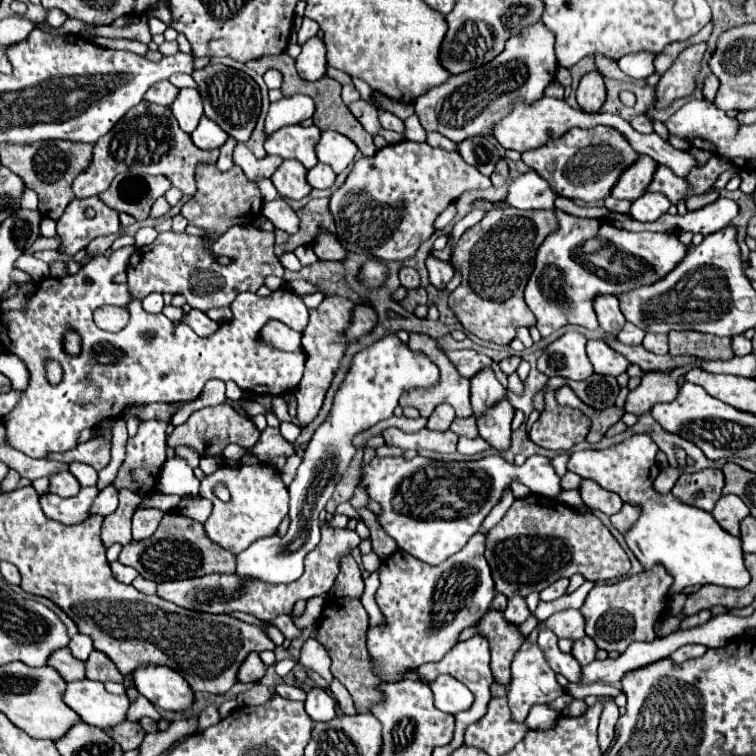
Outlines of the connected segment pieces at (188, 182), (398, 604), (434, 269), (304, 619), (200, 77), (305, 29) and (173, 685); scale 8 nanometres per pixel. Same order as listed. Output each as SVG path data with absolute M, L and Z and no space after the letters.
M143 101L141 105L129 109L129 113L125 113L125 117L117 121L117 125L105 137L101 137L101 141L97 141L97 145L93 145L91 163L73 181L73 191L81 199L101 195L105 189L109 189L117 173L129 169L131 163L139 163L145 173L163 175L171 181L173 187L181 189L184 195L193 195L197 163L215 163L218 156L219 149L197 149L191 141L191 135L179 129L169 107Z
M477 533L459 553L435 567L417 561L405 551L395 551L381 563L381 587L375 593L375 601L385 619L379 627L367 629L367 651L381 681L399 683L407 671L415 671L423 663L441 661L459 641L461 631L473 627L491 609L495 585L483 551L485 535Z
M429 255L427 259L427 269L429 269L429 279L431 279L431 285L439 291L443 291L447 287L447 283L453 279L453 269L449 263L445 261L439 261L435 259L433 255Z
M324 594L309 599L304 613L299 617L292 617L294 624L300 629L315 624L321 618L327 598L328 594Z
M207 65L205 69L197 69L193 79L199 85L199 93L203 97L203 109L209 119L213 119L229 137L239 143L245 143L259 119L261 113L261 93L259 85L243 71L225 67L225 65Z
M303 17L303 25L301 25L301 29L297 31L297 35L299 35L299 45L303 45L307 39L315 37L315 35L317 35L317 31L319 31L319 25L317 25L315 21L311 21L311 19Z
M141 665L133 673L137 691L153 705L169 711L183 711L193 705L195 697L187 681L163 665Z

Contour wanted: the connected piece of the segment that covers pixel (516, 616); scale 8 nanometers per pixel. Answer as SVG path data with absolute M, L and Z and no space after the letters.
M513 595L513 597L509 597L509 605L507 605L507 609L503 611L503 615L505 615L505 619L511 623L511 625L521 625L531 613L529 613L529 609L527 609L527 605L525 605L525 599L521 597L521 595Z

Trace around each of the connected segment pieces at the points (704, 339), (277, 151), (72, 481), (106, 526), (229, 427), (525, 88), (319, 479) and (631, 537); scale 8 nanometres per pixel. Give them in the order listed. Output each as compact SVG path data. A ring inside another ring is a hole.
M673 331L669 333L669 355L693 355L701 359L731 359L731 339L705 335L697 331Z
M315 125L281 127L279 131L275 131L267 137L265 151L267 151L267 155L279 155L283 159L297 159L305 165L305 169L311 169L317 165L315 145L319 141L319 135L321 135L321 131Z
M61 471L49 477L49 493L61 495L61 497L73 497L79 493L79 489L81 489L79 481L69 471Z
M129 489L119 491L119 507L115 513L107 515L101 529L101 541L105 547L115 543L127 545L131 541L131 517L143 499L137 493L129 493Z
M215 405L215 407L203 407L195 413L191 413L191 417L173 429L171 437L169 437L169 447L177 447L177 445L189 445L193 449L197 449L201 455L211 455L211 457L219 457L223 447L227 447L229 443L237 443L241 447L253 447L259 441L259 431L253 425L253 421L245 415L241 415L239 411L235 411L231 405Z
M539 21L537 25L531 25L523 29L523 33L511 37L505 43L503 53L489 65L453 75L443 85L429 89L415 101L415 115L421 119L423 129L437 131L453 143L461 143L475 135L489 135L493 123L501 115L509 113L509 103L513 99L521 97L527 103L537 101L543 97L545 87L555 81L557 59L553 43L553 31Z
M389 335L369 349L363 349L353 357L351 373L335 395L335 403L327 421L315 431L309 447L303 455L303 463L297 469L295 479L289 489L289 529L285 537L263 537L249 545L237 555L237 573L241 577L259 579L265 583L291 583L303 573L303 559L319 543L319 513L325 509L335 485L339 483L343 471L347 469L355 447L351 439L355 433L373 427L375 423L389 419L399 403L403 391L415 387L431 387L439 381L439 369L423 355L413 353L403 345L397 335ZM261 543L261 545L259 545Z
M633 435L631 439L613 445L601 451L575 451L567 469L577 473L583 479L591 479L607 491L617 493L623 503L631 503L641 507L639 519L633 527L623 535L627 547L639 559L645 569L655 565L663 565L667 573L673 577L673 588L668 597L679 593L687 585L721 585L731 589L745 587L751 577L743 563L741 539L723 531L711 513L685 505L673 497L673 493L659 495L653 489L653 481L659 475L659 467L655 461L657 445L649 435Z

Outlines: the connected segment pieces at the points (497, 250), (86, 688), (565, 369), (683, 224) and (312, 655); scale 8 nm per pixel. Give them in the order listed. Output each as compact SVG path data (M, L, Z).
M509 207L509 209L489 211L481 223L477 223L475 227L463 233L453 253L453 263L461 269L463 283L451 293L449 305L469 333L477 335L479 339L493 341L497 345L509 345L515 339L519 327L535 325L535 317L523 301L523 289L529 281L529 275L533 273L533 261L535 261L537 249L541 241L545 241L545 237L553 233L553 229L557 229L555 211L521 211L521 209Z
M91 679L67 683L63 699L65 705L79 713L81 721L93 727L115 727L127 719L127 695L111 695L103 683Z
M577 331L561 335L543 349L537 361L537 369L547 377L561 375L573 381L587 379L593 373L593 367L585 353L585 343L587 339Z
M721 197L715 203L697 211L689 211L685 215L665 213L653 223L637 223L629 215L615 215L615 213L607 221L625 231L661 231L661 233L675 233L675 235L681 235L683 231L691 231L691 233L711 235L727 227L737 213L739 213L737 203L733 199Z
M313 637L303 643L300 651L300 663L305 669L317 671L327 683L333 679L333 675L331 675L331 671L329 671L331 659L329 659L329 655L325 653L323 645L319 645Z

